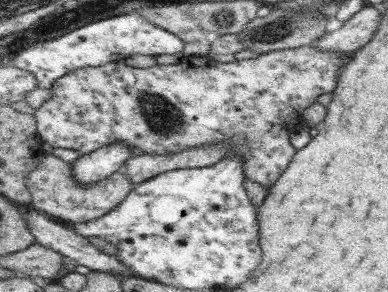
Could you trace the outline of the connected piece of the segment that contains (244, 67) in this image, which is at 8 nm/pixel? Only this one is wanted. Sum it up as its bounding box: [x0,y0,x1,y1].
[35,45,349,189]

